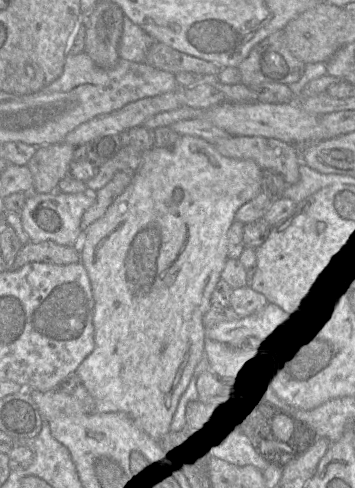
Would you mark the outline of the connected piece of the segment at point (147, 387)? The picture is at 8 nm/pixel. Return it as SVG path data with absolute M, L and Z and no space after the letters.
M181 136L169 148L153 147L142 153L142 163L134 172L131 183L109 206L105 214L82 231L80 262L87 270L94 299L94 341L92 352L82 361L75 373L95 403L95 413L123 412L138 428L155 439L161 439L170 429L173 415L182 394L187 389L195 369L204 357L206 328L203 317L212 305L211 295L221 279L228 259L228 231L238 209L255 198L262 189L262 169L252 160L234 159L221 155L203 138Z

